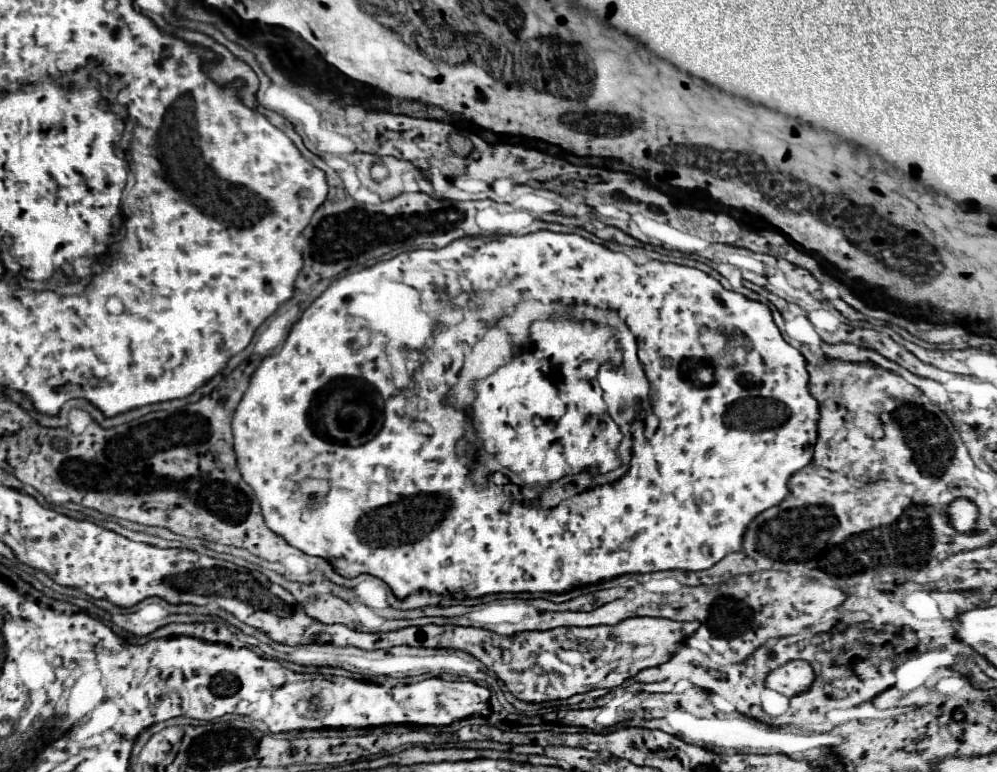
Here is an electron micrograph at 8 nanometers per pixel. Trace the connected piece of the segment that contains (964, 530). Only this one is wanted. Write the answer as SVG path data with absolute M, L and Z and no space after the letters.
M955 497L947 505L947 517L951 527L961 535L975 535L977 533L977 517L979 507L965 497Z

